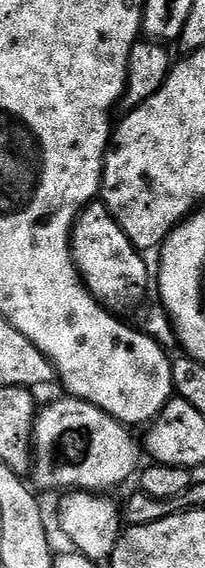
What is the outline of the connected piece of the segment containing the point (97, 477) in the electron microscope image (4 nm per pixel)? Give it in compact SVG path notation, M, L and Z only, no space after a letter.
M71 396L63 397L57 402L50 403L45 410L43 407L36 415L36 429L32 432L32 469L30 471L35 489L37 491L64 490L60 492L112 492L115 486L120 486L131 478L133 481L134 475L142 466L140 463L142 446L138 438L132 435L135 433L106 412L102 412L102 408Z

